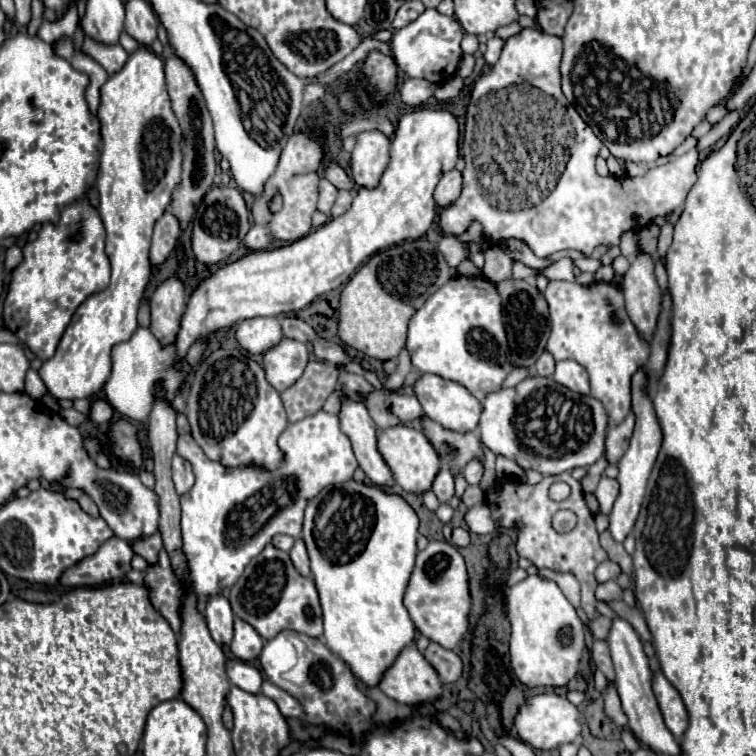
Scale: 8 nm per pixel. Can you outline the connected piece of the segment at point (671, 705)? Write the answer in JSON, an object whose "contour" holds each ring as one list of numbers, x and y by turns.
{"contour":[[656,673,654,675,654,693,660,705,660,711,664,715,666,727,674,733,676,739,684,737,684,731,688,727,688,713,686,713,686,705,680,697,680,693,674,689,674,685,664,677,664,673]]}

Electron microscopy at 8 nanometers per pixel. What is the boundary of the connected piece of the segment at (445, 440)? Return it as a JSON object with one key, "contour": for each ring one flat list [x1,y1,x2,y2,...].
{"contour":[[426,415,420,417,420,423,422,423,422,431,424,431,426,439,436,449,440,463,446,465,452,471,452,475,462,473,464,467,472,459,484,461,484,451,480,447,478,435,474,431,468,431,468,433,450,431]]}

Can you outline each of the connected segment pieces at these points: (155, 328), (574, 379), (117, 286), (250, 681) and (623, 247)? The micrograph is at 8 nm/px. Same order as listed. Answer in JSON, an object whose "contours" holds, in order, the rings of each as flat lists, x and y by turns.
{"contours":[[[170,277,164,283,160,283,154,295,150,297,150,331,160,339,160,343,176,341,176,331,180,325,180,317,184,313,184,305,184,283,178,277]],[[558,361,556,371,554,371,554,379,556,379,556,383,568,387,574,393,580,393,580,395,590,393,588,373,576,361]],[[140,47,134,55,128,57,122,71,114,73,100,89,100,107,98,117,102,123,102,153,96,187,100,191,100,217,106,229,106,255,112,265,110,285,104,291,90,295,72,315,70,325,66,327,58,349,52,359,44,361,40,367,40,377,56,399,84,399,98,393,110,377,110,351,114,345,124,343,138,329,136,315,144,289,152,275,152,265,148,259,150,237,156,219,166,211,176,183,180,183,180,125,170,109,170,97,164,87,164,63,150,49]],[[232,657,226,661,226,675,232,685,236,685,248,693,260,693,262,675,252,663]],[[626,231,621,235,619,247,621,254,624,257,626,257,627,259,633,257,634,259,634,257,636,256,636,240,634,231]]]}

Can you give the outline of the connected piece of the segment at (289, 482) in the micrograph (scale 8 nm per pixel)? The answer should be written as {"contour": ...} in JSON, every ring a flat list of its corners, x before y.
{"contour":[[318,411,298,423,290,423,280,435,280,449,286,457,282,467,276,471,256,467,226,469,220,463,210,461,200,451,192,435,178,437,176,453,192,465,196,475,194,487,180,497,182,551,188,563,188,577,186,581,178,579,174,569,168,567,166,549,162,549,158,553,158,561,148,565,142,583,148,589,150,603,170,623,174,633,180,633,180,613,188,593,196,593,196,607,204,613,206,601,212,595,218,595,220,589,232,587,248,561,256,557,276,533,292,537,300,533,304,507,312,495,318,495,326,485,352,479,354,469,358,467,348,437,340,431,338,417,326,411]]}

